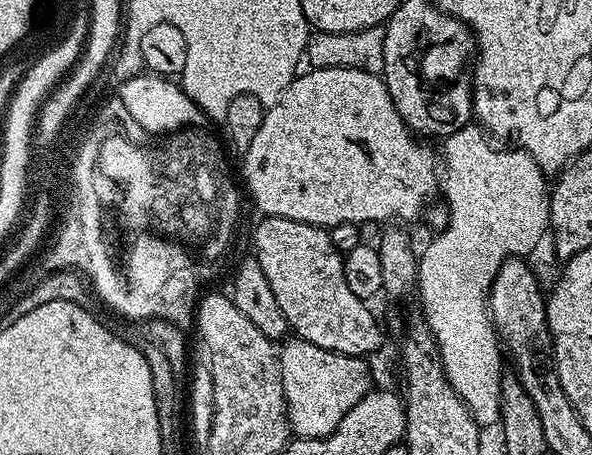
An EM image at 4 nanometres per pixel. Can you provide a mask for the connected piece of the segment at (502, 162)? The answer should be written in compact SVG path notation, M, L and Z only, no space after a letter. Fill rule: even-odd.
M467 125L456 129L456 133L445 136L441 140L442 151L440 147L440 191L441 194L454 195L454 207L449 208L449 219L447 225L442 230L439 230L434 236L435 239L427 245L426 248L421 248L420 258L418 261L418 286L416 288L416 296L422 302L422 311L420 311L421 318L426 320L428 329L432 333L432 337L438 346L438 353L440 361L442 362L442 369L446 374L446 380L450 383L452 389L457 393L461 399L466 402L466 406L470 409L470 416L478 422L479 428L486 429L499 422L500 419L500 401L502 400L502 376L504 368L502 368L502 359L504 363L504 355L500 350L500 340L498 332L494 330L494 324L490 322L490 313L488 310L488 300L490 297L490 286L496 277L496 273L500 269L500 265L505 259L512 259L515 257L529 256L529 251L534 251L538 247L538 242L542 238L547 238L548 228L550 226L550 192L551 188L548 186L548 175L540 169L540 165L536 165L536 161L521 149L506 149L510 151L501 151L488 138L487 132L483 131L481 126Z

